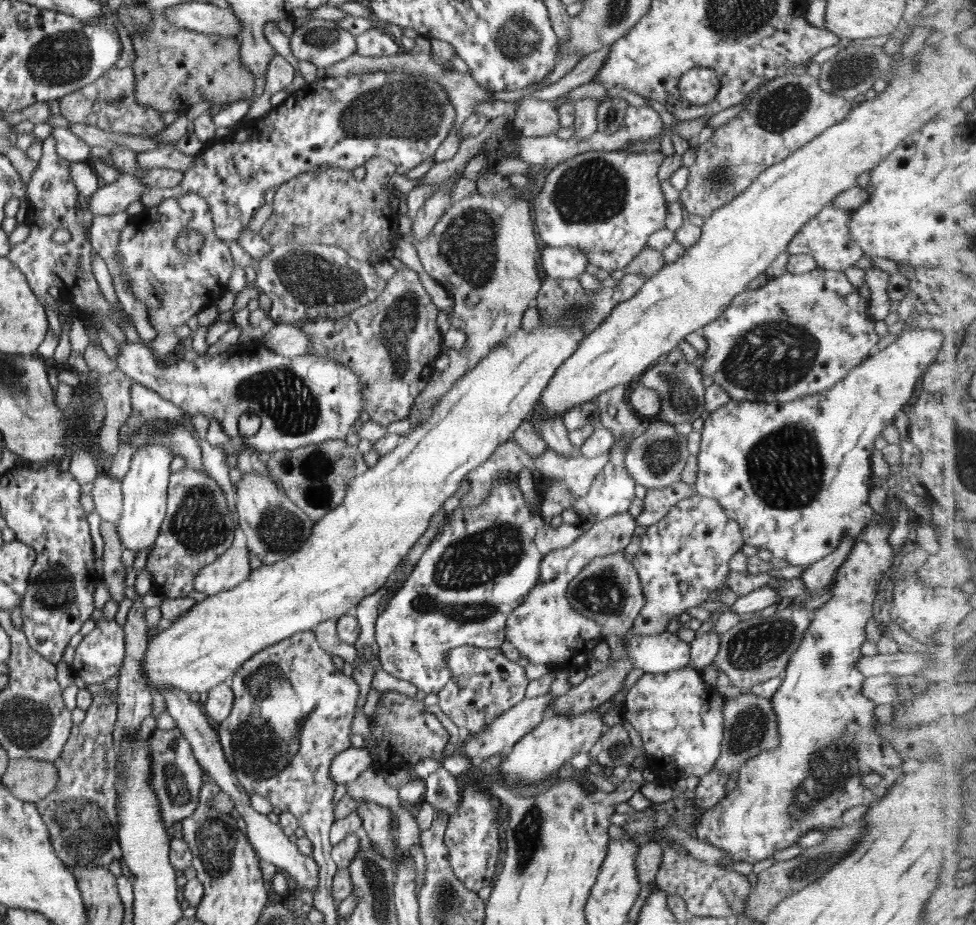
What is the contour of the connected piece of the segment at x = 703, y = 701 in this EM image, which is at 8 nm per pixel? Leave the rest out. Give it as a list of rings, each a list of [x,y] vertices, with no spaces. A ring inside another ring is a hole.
[[[684,667],[667,673],[644,673],[625,697],[623,719],[640,732],[647,752],[647,765],[656,779],[674,781],[682,776],[704,776],[710,772],[721,753],[725,731],[724,704],[726,699],[715,687],[703,681],[702,673]]]

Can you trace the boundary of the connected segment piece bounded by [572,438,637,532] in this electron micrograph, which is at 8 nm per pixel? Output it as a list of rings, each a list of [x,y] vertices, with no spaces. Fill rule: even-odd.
[[[620,440],[620,442],[615,442],[612,446],[612,452],[610,452],[610,460],[608,464],[602,468],[602,471],[597,474],[596,480],[590,486],[588,493],[584,497],[573,502],[573,508],[579,518],[576,523],[578,528],[582,529],[583,532],[589,531],[591,525],[596,524],[610,516],[615,516],[618,514],[624,514],[629,512],[629,507],[635,498],[635,488],[636,482],[630,478],[626,466],[624,466],[624,454],[627,450],[629,442]]]

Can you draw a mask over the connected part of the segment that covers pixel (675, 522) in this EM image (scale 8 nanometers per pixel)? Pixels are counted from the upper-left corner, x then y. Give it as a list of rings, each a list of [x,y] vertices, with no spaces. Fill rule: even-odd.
[[[694,493],[684,500],[678,500],[662,520],[647,527],[641,536],[640,550],[632,556],[645,603],[634,619],[631,630],[635,634],[662,634],[675,616],[679,617],[688,608],[696,608],[706,600],[718,598],[718,592],[724,588],[724,579],[731,572],[728,567],[730,558],[741,550],[743,544],[740,525],[726,516],[722,506],[714,498]]]

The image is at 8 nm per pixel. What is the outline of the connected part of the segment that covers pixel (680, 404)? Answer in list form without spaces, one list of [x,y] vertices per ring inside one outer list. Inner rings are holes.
[[[662,358],[650,366],[650,373],[644,378],[644,384],[654,389],[661,398],[660,416],[665,423],[670,425],[682,424],[683,422],[693,423],[700,418],[705,408],[705,387],[702,385],[702,374],[697,362],[688,362],[685,358],[678,363],[668,363]]]

